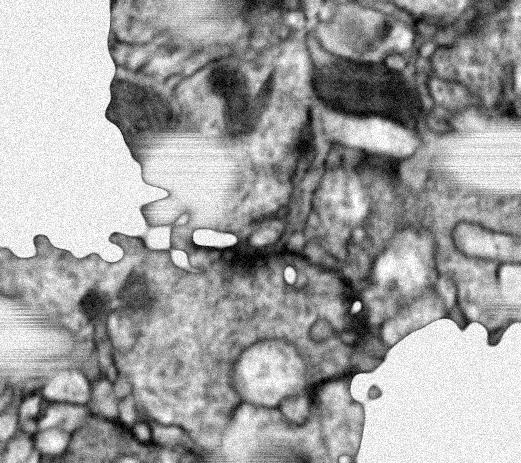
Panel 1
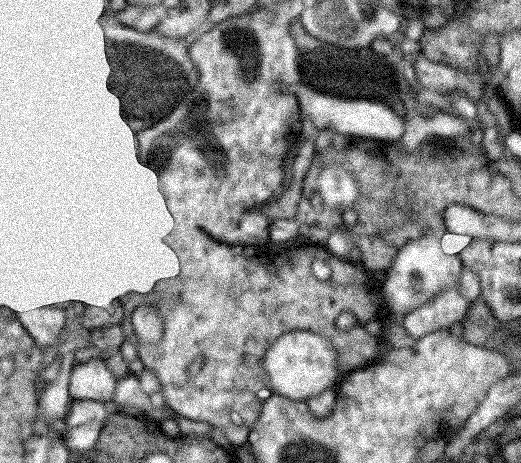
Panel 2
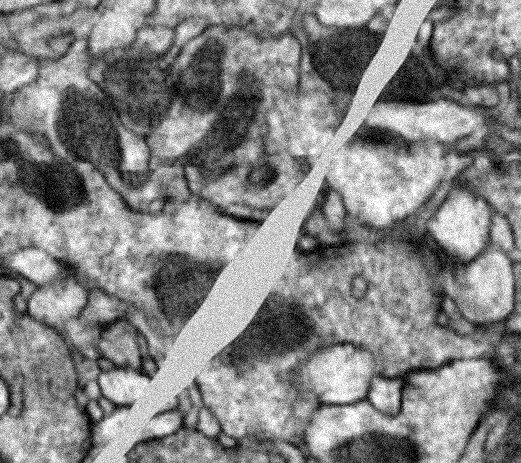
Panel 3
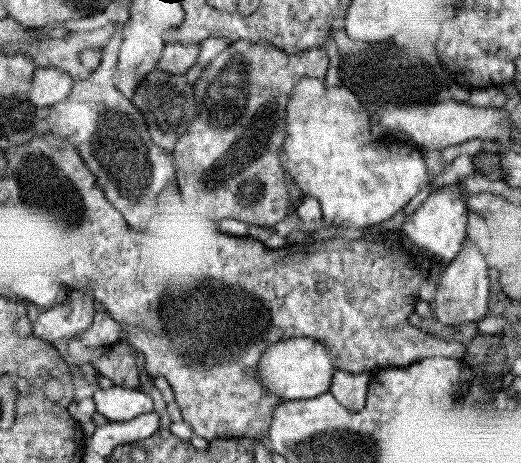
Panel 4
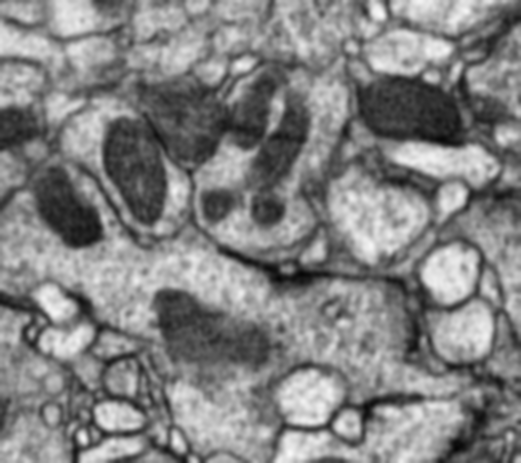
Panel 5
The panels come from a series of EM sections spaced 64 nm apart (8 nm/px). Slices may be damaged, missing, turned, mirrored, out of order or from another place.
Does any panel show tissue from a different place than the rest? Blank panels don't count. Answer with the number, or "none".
none

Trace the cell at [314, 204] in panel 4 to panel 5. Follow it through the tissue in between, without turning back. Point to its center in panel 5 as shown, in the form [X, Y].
[318, 251]

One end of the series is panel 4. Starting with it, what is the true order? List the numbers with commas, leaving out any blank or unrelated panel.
4, 3, 5, 1, 2

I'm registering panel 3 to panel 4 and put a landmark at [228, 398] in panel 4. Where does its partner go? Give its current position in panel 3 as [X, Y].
[260, 401]

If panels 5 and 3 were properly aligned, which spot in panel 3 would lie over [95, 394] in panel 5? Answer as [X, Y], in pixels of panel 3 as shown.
[98, 363]

